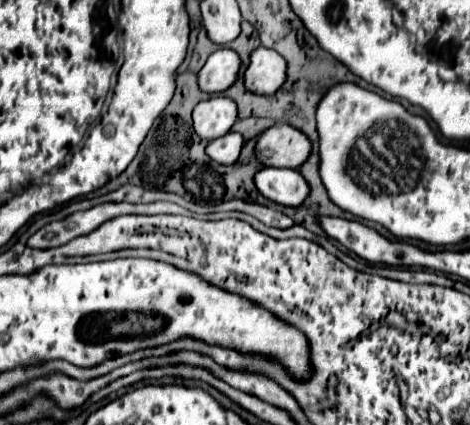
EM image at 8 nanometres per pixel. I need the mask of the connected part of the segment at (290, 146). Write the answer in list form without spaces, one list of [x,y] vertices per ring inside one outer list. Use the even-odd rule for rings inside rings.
[[[277,123],[265,129],[255,143],[255,157],[263,165],[297,169],[311,153],[309,139],[287,123]]]

